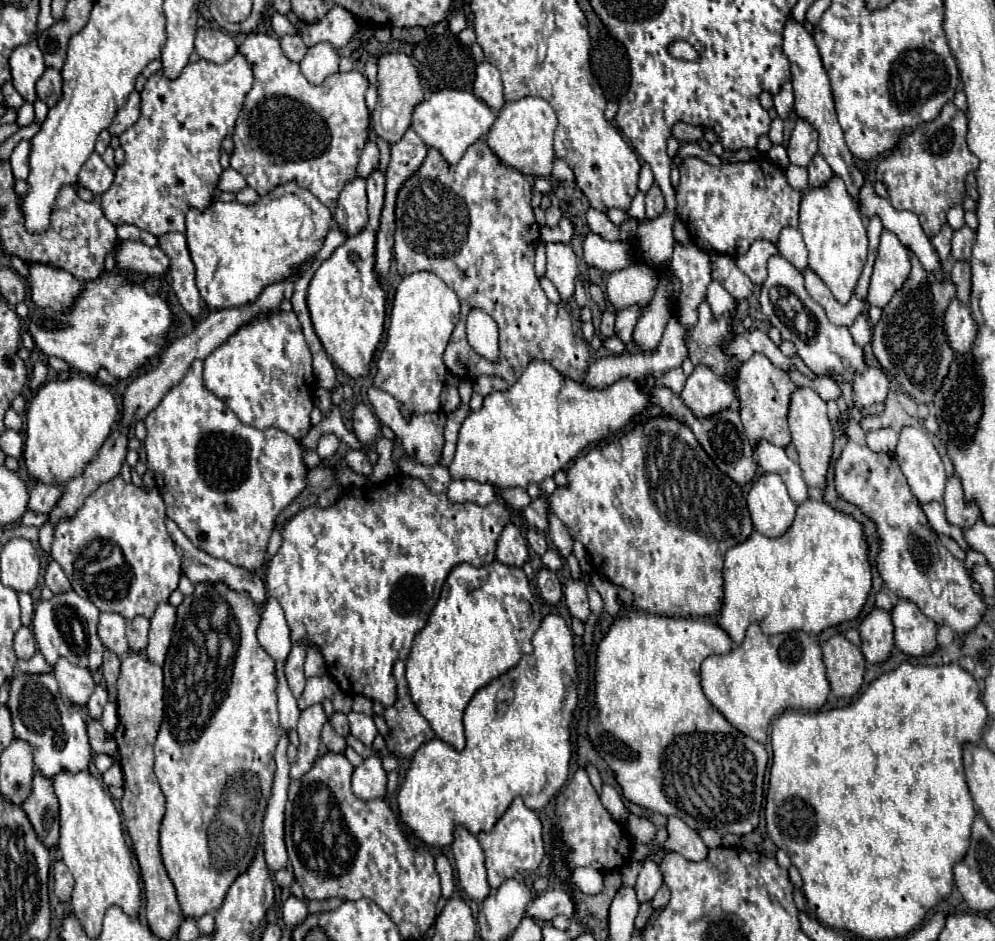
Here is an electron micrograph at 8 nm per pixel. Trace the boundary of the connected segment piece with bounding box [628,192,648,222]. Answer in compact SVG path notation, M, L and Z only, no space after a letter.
M638 192L638 194L636 194L636 198L632 200L632 206L630 206L628 214L630 214L632 218L636 218L638 222L648 220L648 218L646 218L646 214L644 214L644 194L642 194L642 192Z

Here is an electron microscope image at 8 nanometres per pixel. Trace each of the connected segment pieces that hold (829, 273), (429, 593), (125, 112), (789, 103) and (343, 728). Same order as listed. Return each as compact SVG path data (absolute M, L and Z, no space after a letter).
M834 176L822 188L806 190L800 202L798 228L808 248L808 266L822 278L822 282L830 288L834 298L840 304L846 304L852 298L862 268L866 264L868 234L862 224L862 216L856 208L856 202L850 198L844 182L838 176Z
M394 476L384 486L378 486L374 490L348 490L328 508L310 506L310 508L300 510L294 518L290 518L282 530L282 546L276 552L276 556L270 560L266 574L264 574L266 590L268 590L268 596L276 598L280 602L280 606L284 608L288 626L292 630L292 642L308 642L308 644L316 646L326 660L330 676L338 682L342 692L366 696L370 700L380 702L384 708L388 708L388 706L394 706L394 702L396 702L396 680L392 674L392 666L396 660L408 658L412 640L424 628L424 624L428 620L428 612L430 612L428 606L438 602L442 584L446 582L446 576L450 574L450 570L454 566L458 566L462 562L478 566L478 568L492 564L496 558L496 538L500 538L500 530L504 530L504 526L508 522L510 522L510 514L502 502L492 502L484 508L478 504L472 504L472 502L452 504L452 502L448 502L448 498L444 494L434 494L432 490L428 490L428 486L420 478Z
M132 92L128 102L116 112L116 118L112 120L108 132L112 136L120 136L128 126L132 126L140 118L140 94Z
M790 81L783 84L779 93L773 97L773 101L778 117L786 119L794 103L793 86Z
M334 712L334 714L330 716L330 722L332 722L332 728L336 730L336 734L340 734L340 736L348 736L348 734L350 734L346 714L342 714L342 712Z

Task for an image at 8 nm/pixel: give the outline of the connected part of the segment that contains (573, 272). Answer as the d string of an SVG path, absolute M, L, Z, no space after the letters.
M546 244L546 256L548 256L548 268L546 278L558 288L560 298L564 302L572 300L574 296L574 280L578 276L578 264L576 256L572 252L570 244Z

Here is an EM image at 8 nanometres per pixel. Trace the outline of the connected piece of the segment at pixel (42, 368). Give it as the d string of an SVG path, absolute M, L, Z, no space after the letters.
M36 362L34 364L34 370L32 370L32 378L30 378L30 386L32 386L32 390L36 390L44 380L46 380L46 374L48 374L48 368L46 368L46 364L44 362Z

